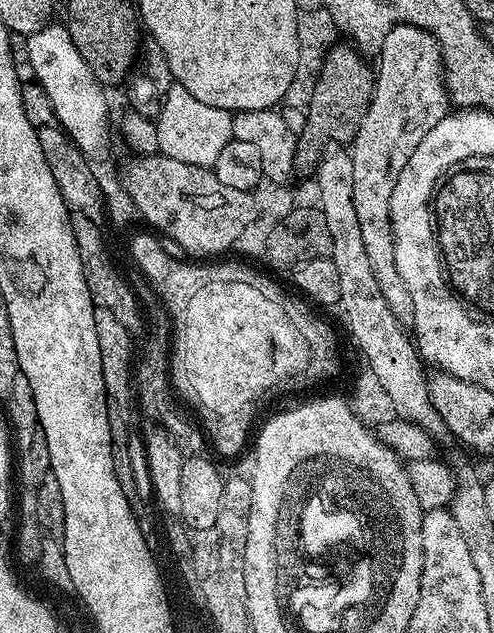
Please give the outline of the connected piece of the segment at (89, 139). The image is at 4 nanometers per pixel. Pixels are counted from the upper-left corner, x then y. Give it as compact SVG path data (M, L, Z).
M50 24L28 35L24 42L24 57L34 68L36 85L41 85L42 92L49 97L49 106L58 118L54 119L85 153L90 163L103 161L109 144L109 138L105 135L109 130L109 102L105 99L107 90L97 81L91 68L87 68L83 56L79 56L79 48L75 48L69 30L64 24Z

